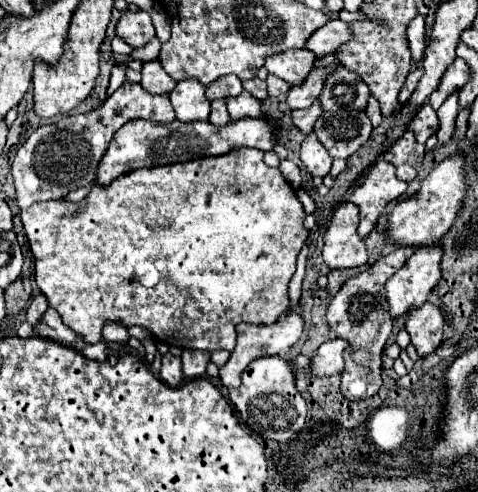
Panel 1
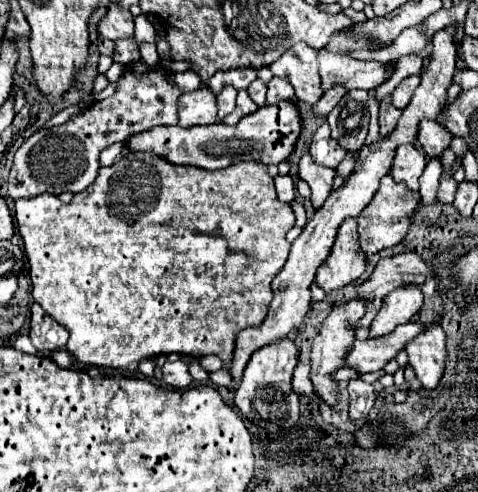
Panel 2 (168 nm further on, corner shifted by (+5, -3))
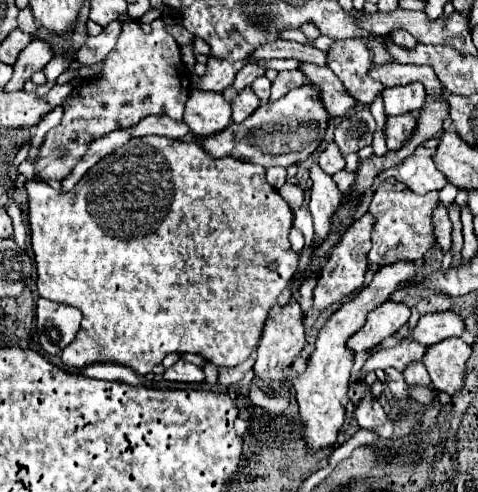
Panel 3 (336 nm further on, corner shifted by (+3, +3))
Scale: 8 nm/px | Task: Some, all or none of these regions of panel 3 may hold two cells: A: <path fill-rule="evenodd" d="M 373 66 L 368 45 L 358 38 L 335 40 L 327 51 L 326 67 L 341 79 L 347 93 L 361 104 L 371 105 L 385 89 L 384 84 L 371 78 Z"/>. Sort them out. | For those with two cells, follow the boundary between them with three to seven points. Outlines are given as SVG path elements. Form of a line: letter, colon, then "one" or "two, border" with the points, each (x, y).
A: one

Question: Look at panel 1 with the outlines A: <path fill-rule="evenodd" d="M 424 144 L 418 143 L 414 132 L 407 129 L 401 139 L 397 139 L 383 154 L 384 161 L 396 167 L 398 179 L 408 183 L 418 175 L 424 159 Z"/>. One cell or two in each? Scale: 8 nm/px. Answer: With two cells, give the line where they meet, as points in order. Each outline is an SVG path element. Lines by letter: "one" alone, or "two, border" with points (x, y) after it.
A: one

